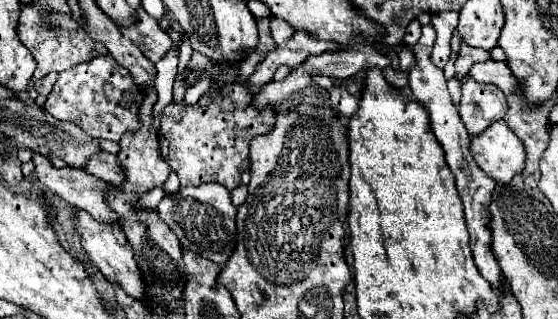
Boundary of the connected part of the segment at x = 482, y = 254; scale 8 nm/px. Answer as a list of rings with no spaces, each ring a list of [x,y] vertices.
[[[432,24],[422,26],[422,36],[418,40],[418,44],[412,48],[416,54],[416,64],[410,70],[410,90],[414,94],[414,98],[428,108],[430,112],[430,122],[432,122],[432,130],[438,138],[438,142],[442,144],[444,152],[446,152],[446,162],[452,170],[452,174],[456,176],[456,186],[458,186],[458,194],[462,198],[464,204],[464,212],[466,212],[466,224],[468,224],[468,232],[470,232],[470,248],[472,248],[472,256],[476,262],[476,268],[480,270],[480,274],[490,282],[490,286],[500,292],[506,286],[506,280],[492,256],[490,250],[490,232],[488,232],[488,200],[492,200],[492,190],[494,190],[494,180],[490,176],[486,176],[478,164],[474,162],[472,154],[468,152],[468,144],[470,144],[470,134],[466,132],[458,108],[452,102],[448,88],[446,88],[446,78],[444,72],[440,68],[436,68],[430,62],[430,54],[432,54],[432,46],[436,40],[436,30],[432,28]]]

